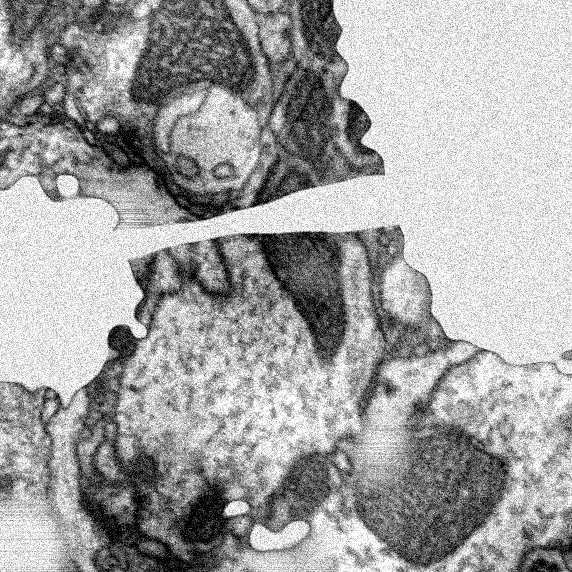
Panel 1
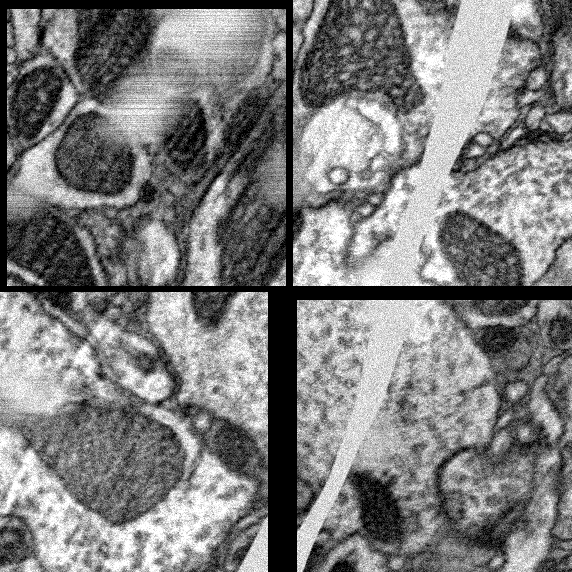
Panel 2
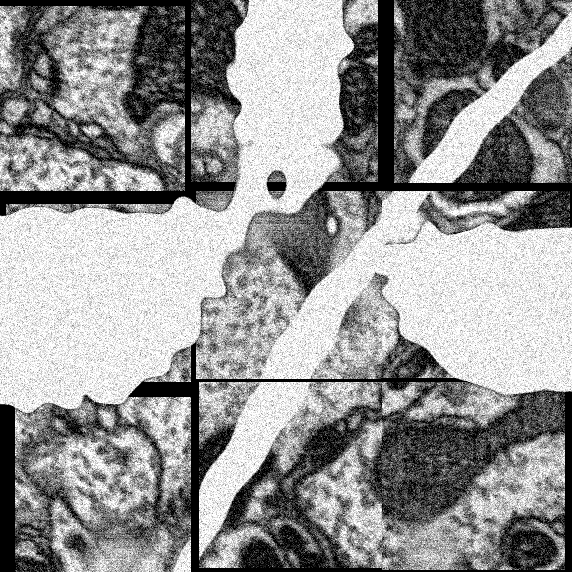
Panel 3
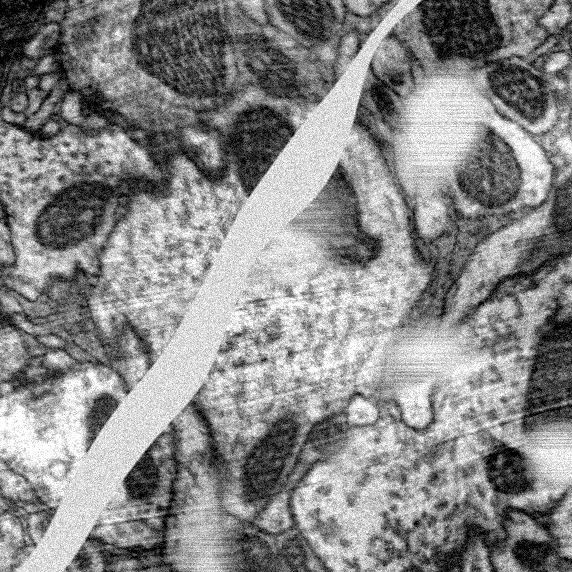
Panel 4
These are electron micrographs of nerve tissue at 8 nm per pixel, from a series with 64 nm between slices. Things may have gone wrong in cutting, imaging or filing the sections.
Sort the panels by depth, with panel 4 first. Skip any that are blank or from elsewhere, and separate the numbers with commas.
4, 3, 2, 1

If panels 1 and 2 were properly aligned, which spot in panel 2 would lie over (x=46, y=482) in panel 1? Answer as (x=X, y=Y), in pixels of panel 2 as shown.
(x=561, y=481)

